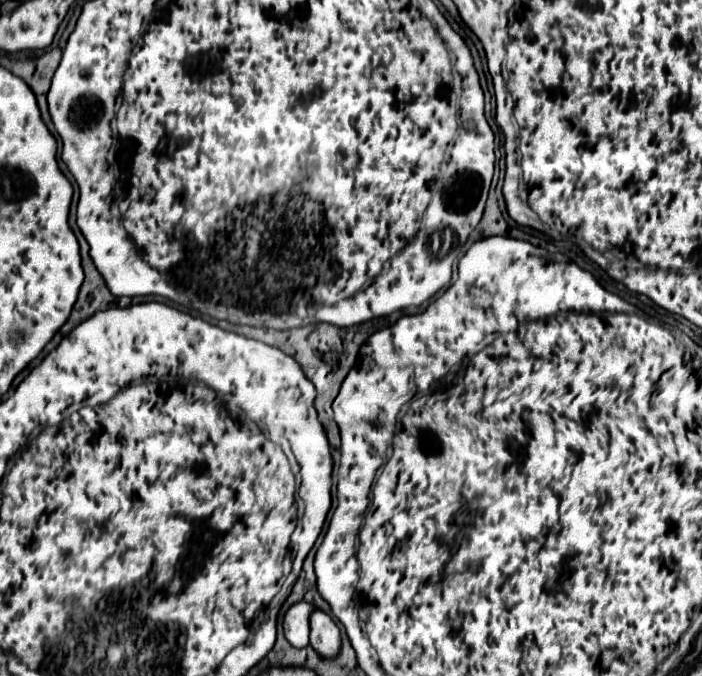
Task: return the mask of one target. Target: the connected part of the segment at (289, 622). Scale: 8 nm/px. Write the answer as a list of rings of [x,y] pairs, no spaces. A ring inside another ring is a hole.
[[[300,601],[300,603],[292,605],[284,617],[284,635],[298,649],[308,645],[308,631],[310,631],[308,619],[310,619],[314,609],[316,607],[312,603]]]

